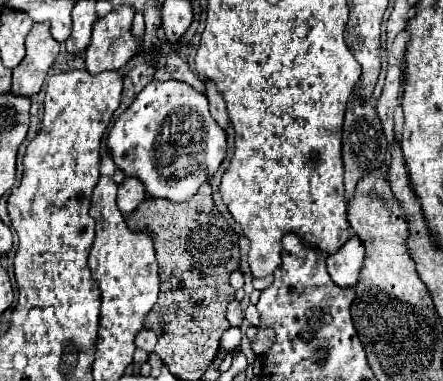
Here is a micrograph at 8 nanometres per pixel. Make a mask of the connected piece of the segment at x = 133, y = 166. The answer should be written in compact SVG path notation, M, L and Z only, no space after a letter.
M153 80L119 116L109 132L107 148L127 178L143 182L149 198L185 202L219 170L227 154L227 134L209 114L205 94L179 80Z

